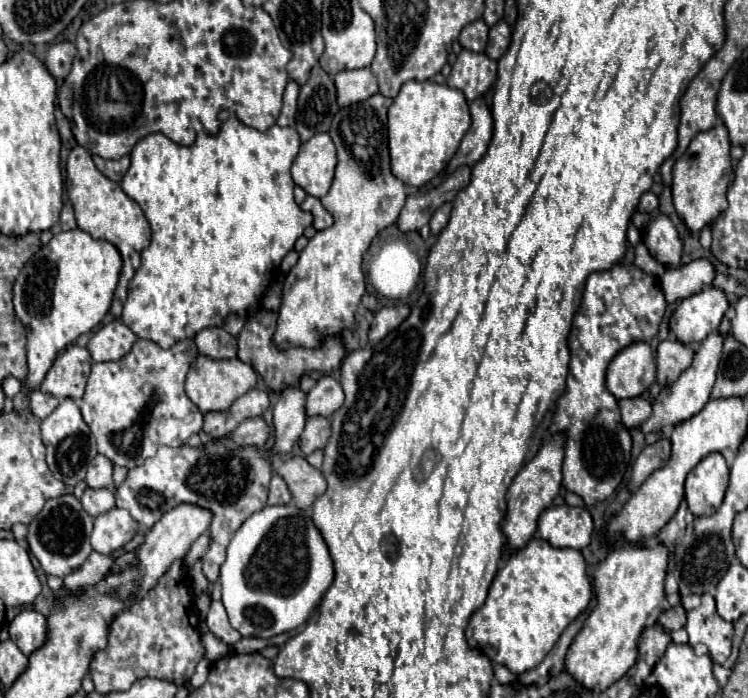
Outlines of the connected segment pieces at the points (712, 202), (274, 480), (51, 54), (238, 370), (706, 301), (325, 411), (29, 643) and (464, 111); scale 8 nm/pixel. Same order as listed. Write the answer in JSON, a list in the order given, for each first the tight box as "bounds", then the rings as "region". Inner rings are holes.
[{"bounds":[673,123,731,233],"region":[[[723,123],[715,125],[709,131],[695,135],[681,159],[673,165],[673,203],[677,213],[683,217],[687,227],[693,233],[699,233],[703,225],[711,225],[715,217],[727,207],[725,189],[731,181],[731,155],[729,155],[729,137]]]},{"bounds":[267,473,291,505],"region":[[[275,473],[271,477],[271,483],[269,483],[267,505],[283,505],[283,503],[291,503],[291,493],[287,489],[287,483]]]},{"bounds":[45,41,75,81],"region":[[[61,41],[61,43],[55,43],[49,47],[47,51],[47,57],[45,57],[45,65],[49,69],[49,73],[57,79],[57,81],[63,81],[69,71],[71,71],[71,61],[75,57],[75,45],[69,43],[69,41]]]},{"bounds":[185,355,257,413],"region":[[[199,355],[191,363],[191,369],[189,369],[187,381],[185,381],[185,393],[199,407],[201,413],[227,411],[235,403],[235,399],[239,399],[243,393],[247,393],[253,387],[257,387],[257,373],[253,371],[251,365],[239,361],[237,357],[225,359],[225,361],[215,361],[205,355]]]},{"bounds":[669,285,729,343],"region":[[[713,285],[705,287],[677,303],[677,309],[669,321],[671,331],[683,343],[699,343],[717,331],[727,307],[729,301],[723,289]]]},{"bounds":[307,375,343,417],"region":[[[325,375],[317,381],[317,385],[307,393],[307,415],[309,417],[331,417],[343,405],[343,389],[341,385]]]},{"bounds":[9,609,47,655],"region":[[[35,609],[21,611],[9,623],[9,635],[25,655],[31,655],[47,641],[47,619]]]},{"bounds":[389,81,471,189],"region":[[[407,81],[389,107],[389,155],[391,173],[407,187],[419,189],[435,179],[455,155],[471,125],[469,103],[459,89],[433,81]]]}]

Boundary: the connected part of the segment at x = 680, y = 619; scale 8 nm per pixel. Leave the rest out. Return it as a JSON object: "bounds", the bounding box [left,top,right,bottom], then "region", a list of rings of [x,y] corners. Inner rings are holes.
{"bounds":[657,607,685,633],"region":[[[673,607],[673,609],[665,611],[665,613],[659,617],[657,623],[659,623],[667,633],[677,631],[677,629],[681,629],[681,627],[685,625],[685,609],[683,609],[683,607]]]}

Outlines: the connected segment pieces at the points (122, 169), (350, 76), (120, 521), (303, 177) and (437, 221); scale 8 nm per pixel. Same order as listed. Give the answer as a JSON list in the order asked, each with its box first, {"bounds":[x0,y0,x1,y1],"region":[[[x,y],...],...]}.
[{"bounds":[93,155,129,183],"region":[[[95,155],[93,161],[95,161],[95,167],[97,167],[105,177],[109,177],[109,179],[115,181],[115,183],[121,183],[123,175],[125,175],[127,169],[129,169],[129,157],[117,159],[117,161],[107,161],[107,159],[101,159],[101,157]]]},{"bounds":[333,69,377,107],"region":[[[355,69],[341,71],[333,77],[337,87],[337,103],[339,107],[349,107],[353,103],[361,103],[377,93],[377,79],[371,69]]]},{"bounds":[91,507,139,555],"region":[[[113,507],[111,511],[95,517],[93,533],[91,533],[91,547],[97,553],[109,555],[111,551],[127,545],[131,537],[137,533],[139,523],[131,519],[129,511]]]},{"bounds":[291,133,335,199],"region":[[[319,133],[301,145],[291,167],[291,177],[307,195],[321,199],[331,187],[335,167],[335,145],[329,133]]]},{"bounds":[431,203,451,235],"region":[[[443,203],[435,213],[433,213],[433,217],[431,217],[431,233],[433,235],[437,235],[445,225],[447,225],[447,219],[449,219],[449,215],[451,215],[451,211],[449,211],[451,207],[449,207],[449,203]]]}]

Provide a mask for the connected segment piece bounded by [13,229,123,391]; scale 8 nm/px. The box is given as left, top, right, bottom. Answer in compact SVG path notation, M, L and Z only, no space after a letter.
M73 229L53 235L49 245L21 269L13 287L13 305L27 329L29 373L23 381L25 389L39 389L55 355L103 321L111 307L121 267L121 253L113 243L93 239L89 233Z

